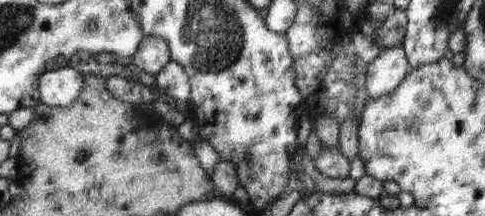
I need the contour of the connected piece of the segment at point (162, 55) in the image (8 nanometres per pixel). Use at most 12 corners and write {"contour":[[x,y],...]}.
{"contour":[[147,35],[133,63],[152,75],[172,60],[166,38]]}

